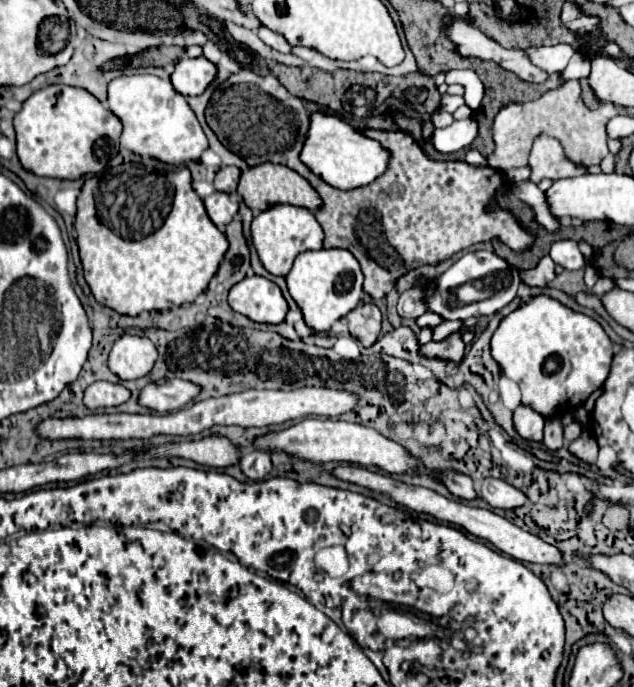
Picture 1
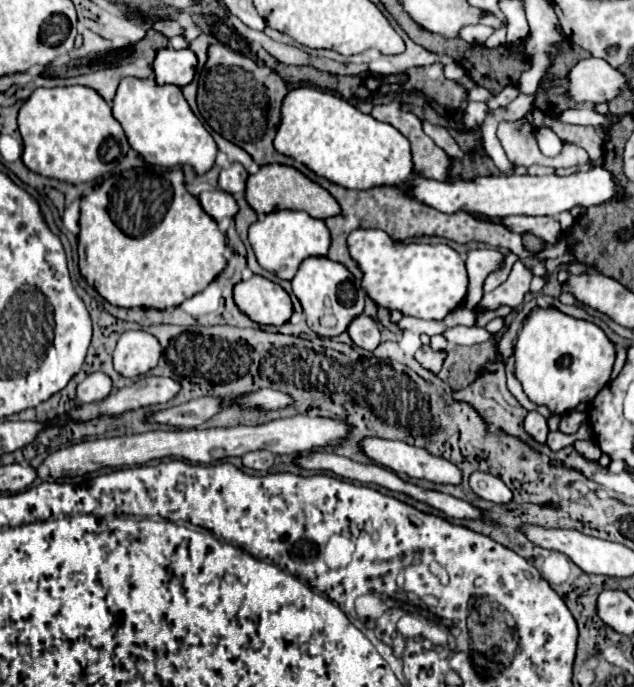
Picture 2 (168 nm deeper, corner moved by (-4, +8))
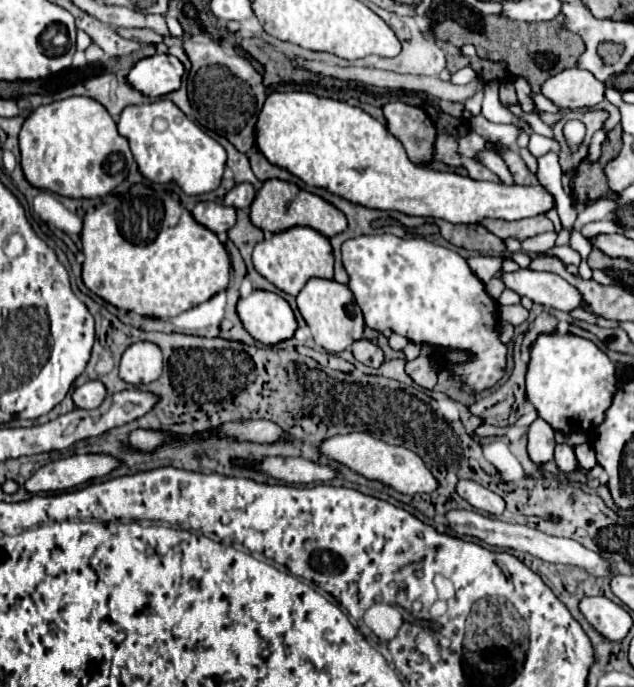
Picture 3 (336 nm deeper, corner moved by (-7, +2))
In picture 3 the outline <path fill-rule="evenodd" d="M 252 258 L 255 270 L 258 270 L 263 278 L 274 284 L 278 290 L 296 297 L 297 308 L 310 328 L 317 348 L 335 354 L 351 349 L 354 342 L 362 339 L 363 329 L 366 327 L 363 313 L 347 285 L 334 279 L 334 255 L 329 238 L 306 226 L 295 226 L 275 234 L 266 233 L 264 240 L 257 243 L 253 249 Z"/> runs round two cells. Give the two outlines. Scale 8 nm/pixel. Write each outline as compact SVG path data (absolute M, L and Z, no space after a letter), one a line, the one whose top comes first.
M295 226L285 232L266 233L262 242L253 249L252 261L255 270L263 275L278 290L296 297L313 278L334 279L334 255L330 239L306 226Z
M313 278L301 289L296 300L297 308L310 328L317 348L335 354L351 349L354 342L362 339L363 329L366 327L363 313L346 284L335 279Z

